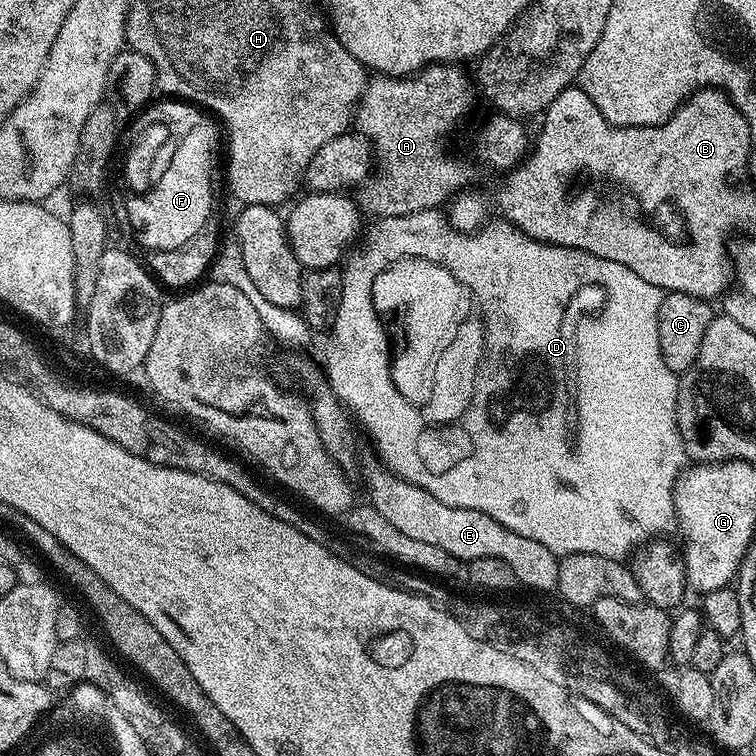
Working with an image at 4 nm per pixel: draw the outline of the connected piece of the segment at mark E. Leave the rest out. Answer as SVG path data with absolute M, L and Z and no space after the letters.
M371 459L365 464L363 461L362 464L364 484L368 487L367 499L374 506L374 510L378 510L378 514L382 514L382 518L386 518L396 529L402 530L402 534L406 534L409 538L415 538L417 542L427 542L429 546L438 546L442 550L446 550L446 554L458 558L461 562L467 562L474 558L498 558L502 562L506 562L506 566L510 566L510 570L514 570L516 579L521 585L525 584L526 587L533 588L536 592L549 591L551 593L555 589L560 562L554 553L546 550L546 546L532 541L531 538L522 538L522 534L514 534L514 530L506 530L506 526L502 526L502 522L494 522L494 518L490 518L490 514L482 514L482 510L462 510L458 506L446 506L442 502L438 502L438 498L434 498L434 494L422 490L422 486L414 486L401 476L395 476L386 465L380 463L379 459Z

